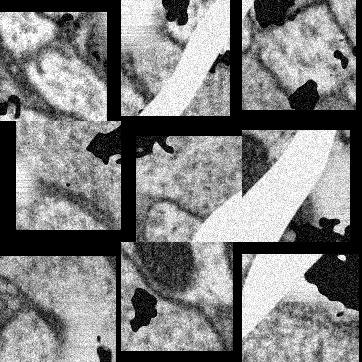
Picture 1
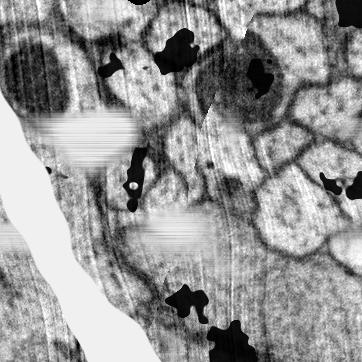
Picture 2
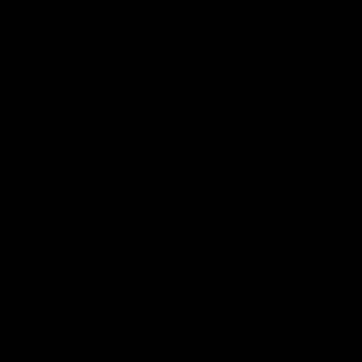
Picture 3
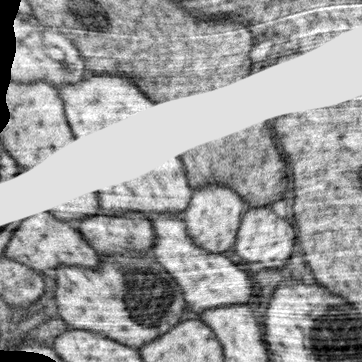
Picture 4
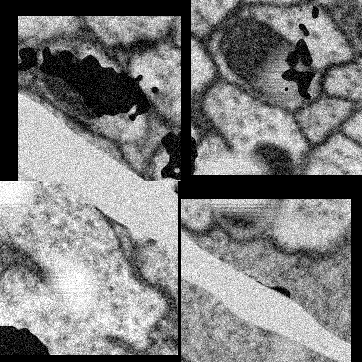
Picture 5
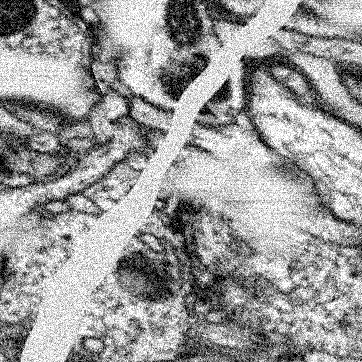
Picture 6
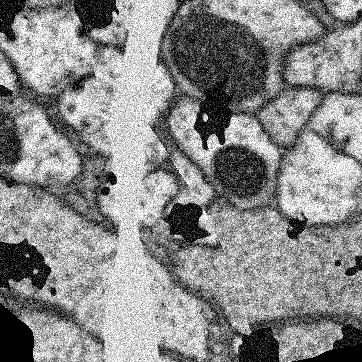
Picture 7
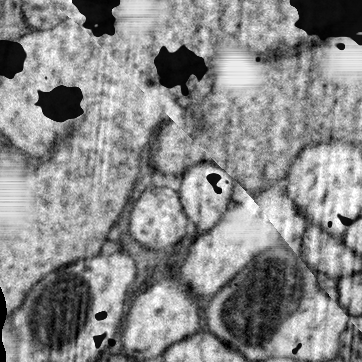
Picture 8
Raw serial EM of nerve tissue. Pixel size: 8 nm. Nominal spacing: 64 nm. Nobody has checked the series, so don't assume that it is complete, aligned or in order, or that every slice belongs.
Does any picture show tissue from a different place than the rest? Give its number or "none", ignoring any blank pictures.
6

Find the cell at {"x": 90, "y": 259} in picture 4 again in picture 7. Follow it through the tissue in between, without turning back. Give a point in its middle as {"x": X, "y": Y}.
{"x": 335, "y": 63}

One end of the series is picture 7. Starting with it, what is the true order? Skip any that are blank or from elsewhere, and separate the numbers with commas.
7, 5, 2, 8, 1, 4

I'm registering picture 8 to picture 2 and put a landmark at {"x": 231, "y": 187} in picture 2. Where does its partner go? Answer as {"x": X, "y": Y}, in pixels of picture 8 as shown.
{"x": 274, "y": 199}

